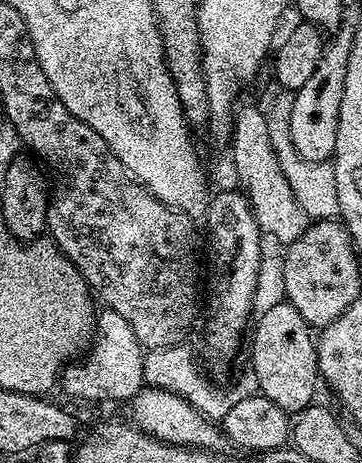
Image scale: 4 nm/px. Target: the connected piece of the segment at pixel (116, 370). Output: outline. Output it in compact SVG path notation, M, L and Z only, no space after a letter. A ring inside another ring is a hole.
M107 308L101 309L101 311L101 314L99 311L96 318L92 345L81 360L69 363L61 371L60 388L63 388L68 395L74 398L82 398L84 400L122 400L122 402L126 402L136 395L140 389L143 389L144 377L142 376L142 368L144 367L146 352L134 332L131 331L130 324L127 324L122 316Z

